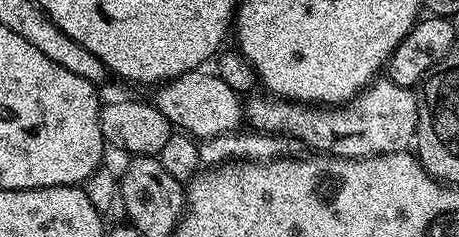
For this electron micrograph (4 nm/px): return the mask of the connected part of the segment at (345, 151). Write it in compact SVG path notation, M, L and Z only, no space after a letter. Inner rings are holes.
M388 79L374 80L344 107L318 107L313 103L294 103L272 95L250 96L243 105L243 117L250 130L258 133L289 134L302 140L306 147L330 157L380 157L387 153L406 152L417 135L417 93L399 87Z

